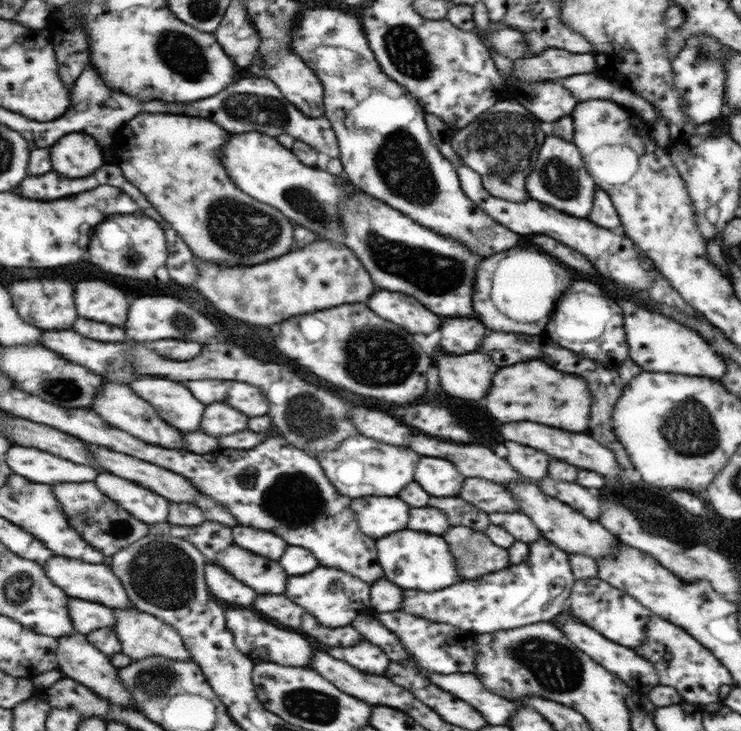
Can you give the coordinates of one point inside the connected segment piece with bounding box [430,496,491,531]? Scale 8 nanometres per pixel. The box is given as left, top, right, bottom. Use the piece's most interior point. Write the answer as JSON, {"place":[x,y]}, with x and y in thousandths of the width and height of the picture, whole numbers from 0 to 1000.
{"place":[621,700]}

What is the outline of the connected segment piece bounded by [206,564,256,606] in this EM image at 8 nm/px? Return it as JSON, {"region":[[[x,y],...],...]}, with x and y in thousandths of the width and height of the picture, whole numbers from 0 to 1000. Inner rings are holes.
{"region":[[[281,772],[278,795],[285,810],[297,821],[305,821],[317,828],[327,826],[327,829],[337,829],[345,821],[345,810],[340,804],[335,804],[332,799],[318,793],[313,785],[308,785],[305,780],[289,772]]]}

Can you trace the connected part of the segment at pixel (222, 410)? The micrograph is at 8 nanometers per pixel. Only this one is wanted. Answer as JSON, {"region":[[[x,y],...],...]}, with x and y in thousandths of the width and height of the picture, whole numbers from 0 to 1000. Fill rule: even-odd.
{"region":[[[283,553],[281,569],[275,569],[273,591],[294,599],[297,594],[314,594],[335,585],[335,569],[305,555],[305,553]]]}

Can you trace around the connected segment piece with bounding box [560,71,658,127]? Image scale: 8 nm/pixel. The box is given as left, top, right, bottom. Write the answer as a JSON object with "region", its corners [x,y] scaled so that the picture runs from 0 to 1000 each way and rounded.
{"region":[[[802,97],[758,107],[756,114],[764,115],[761,119],[777,126],[772,130],[777,131],[783,141],[804,135],[823,137],[843,152],[866,161],[877,174],[888,166],[885,149],[873,137],[861,131],[849,119],[839,118],[831,109],[807,104]]]}

